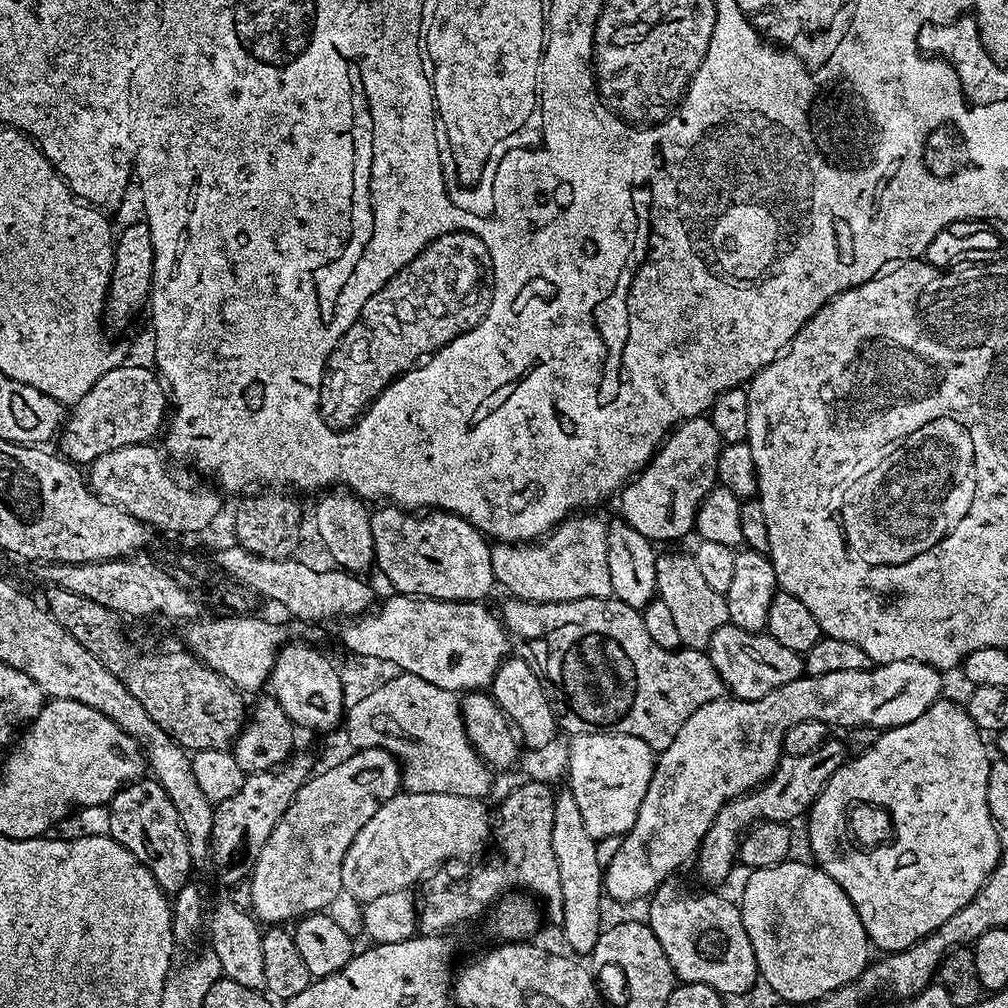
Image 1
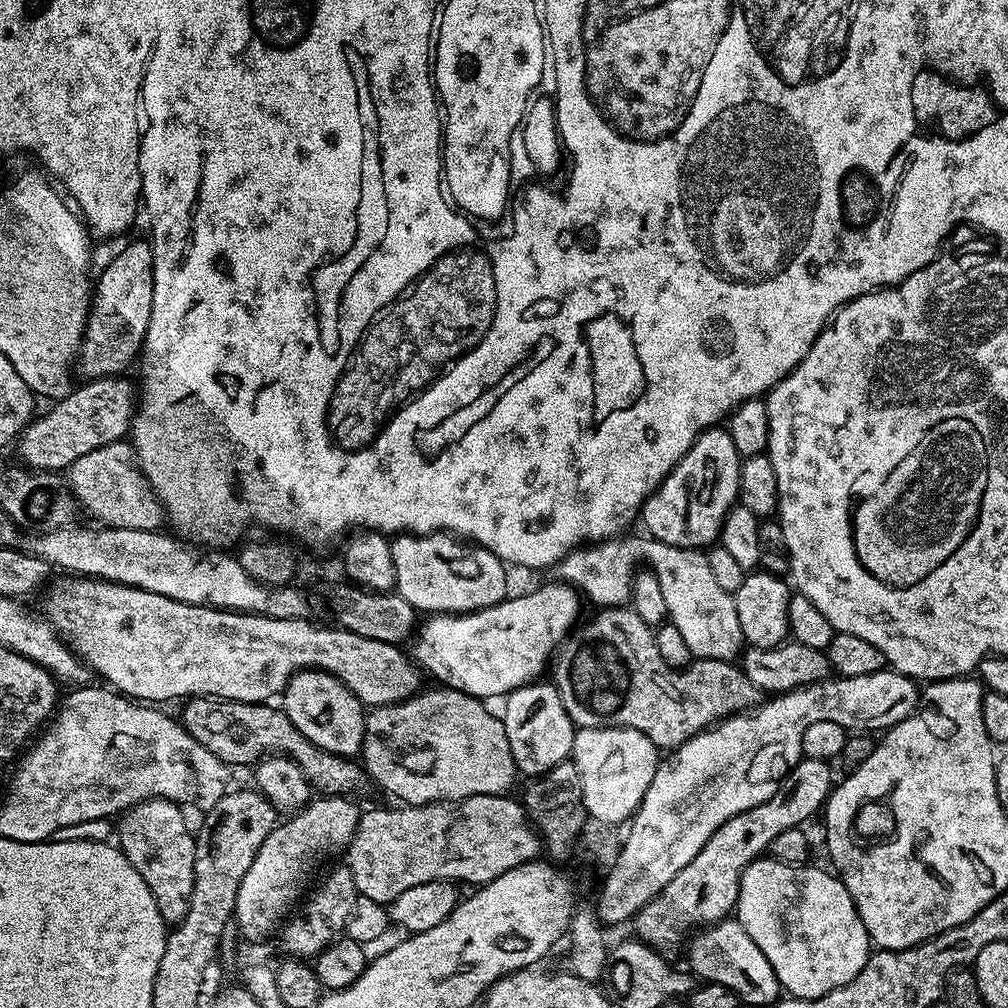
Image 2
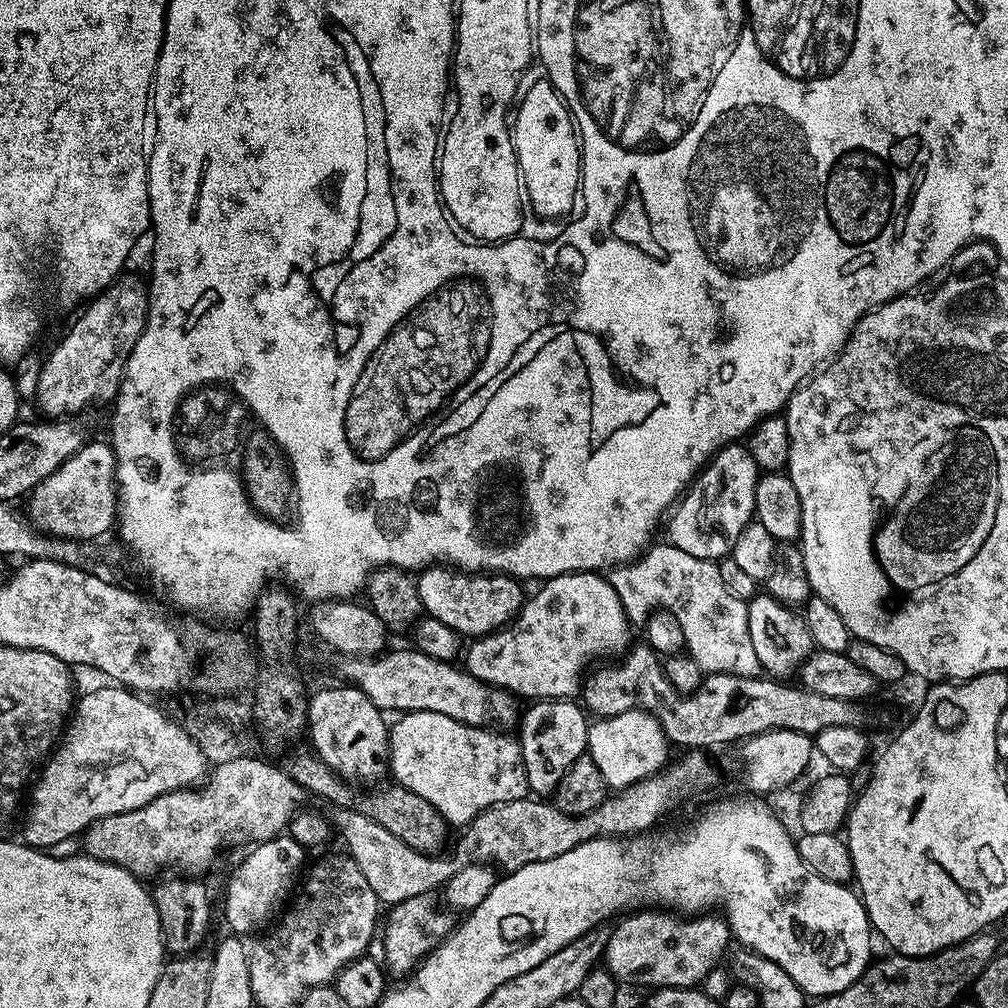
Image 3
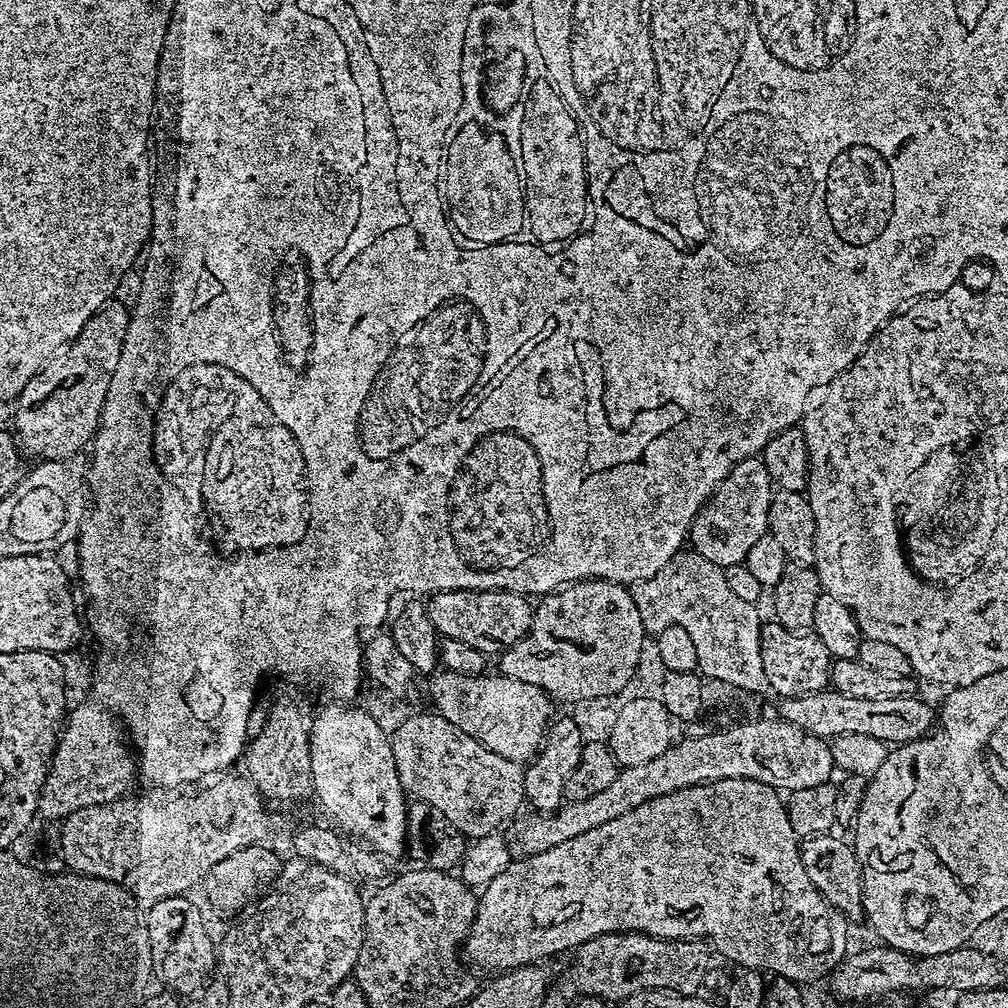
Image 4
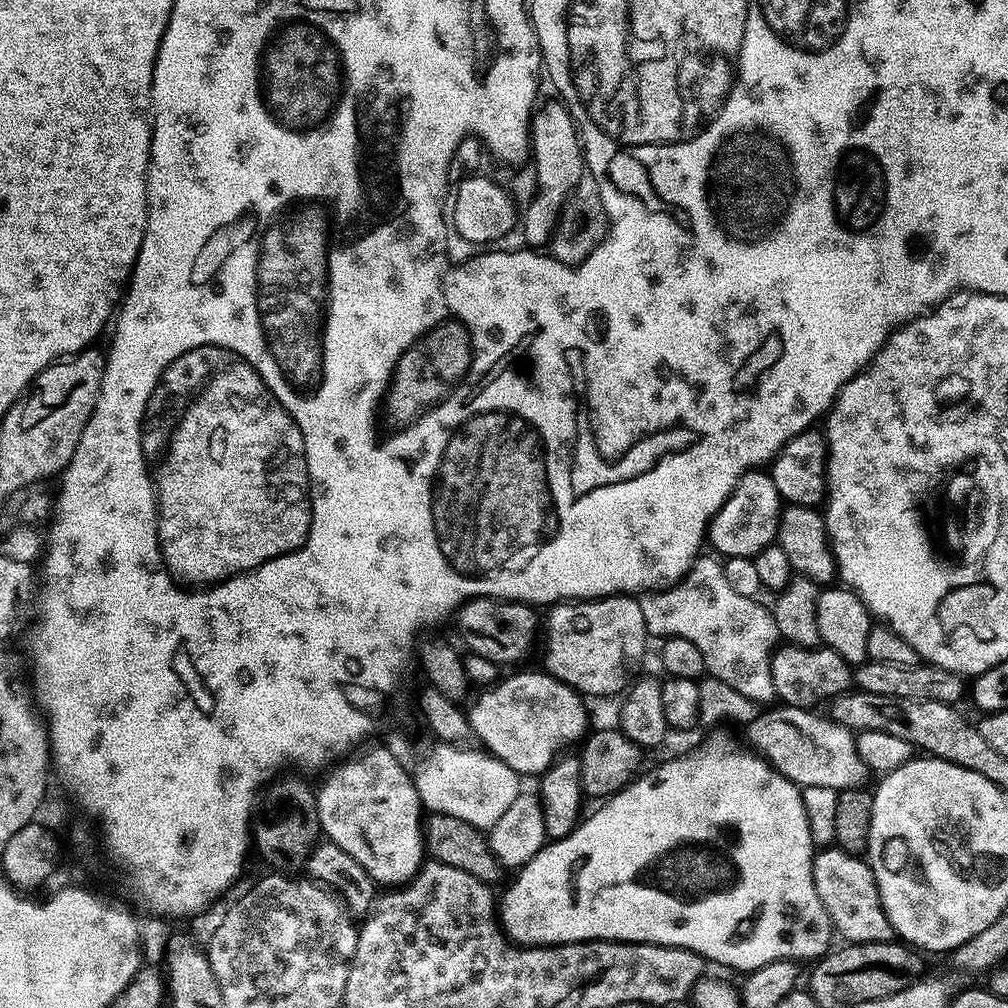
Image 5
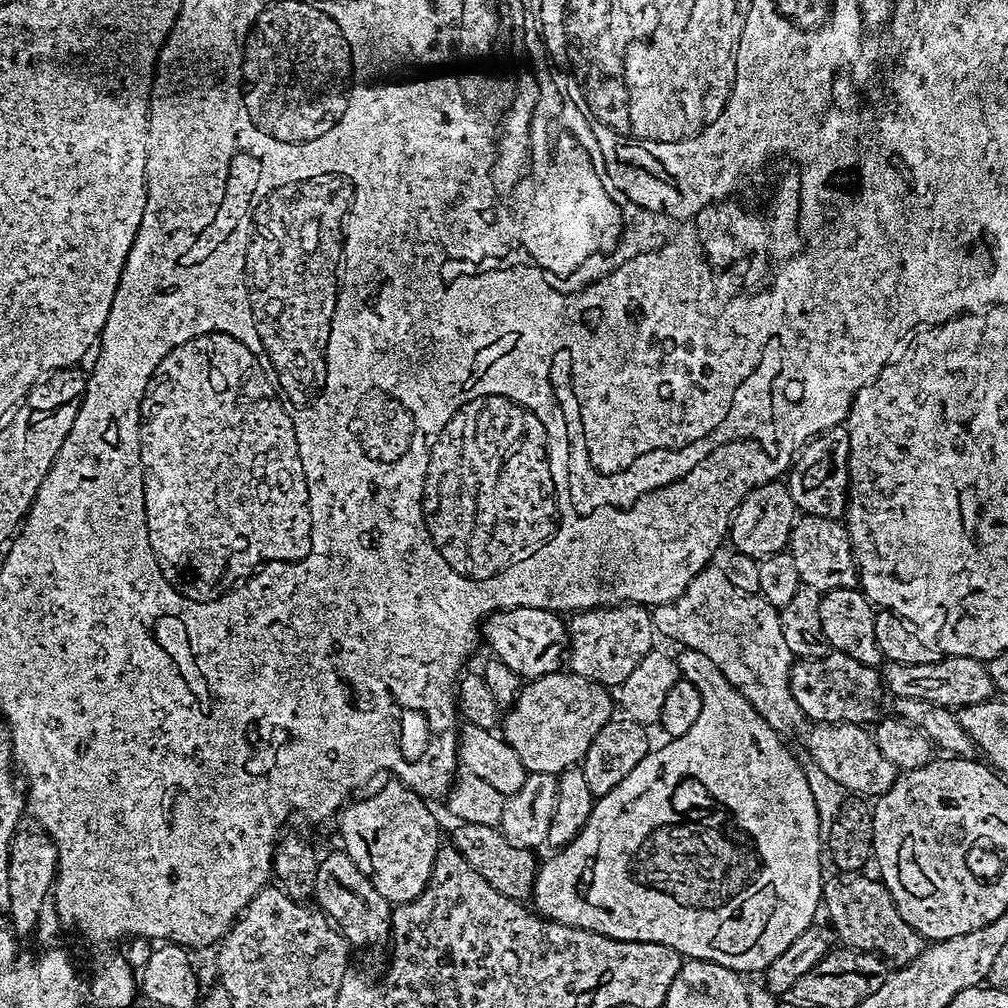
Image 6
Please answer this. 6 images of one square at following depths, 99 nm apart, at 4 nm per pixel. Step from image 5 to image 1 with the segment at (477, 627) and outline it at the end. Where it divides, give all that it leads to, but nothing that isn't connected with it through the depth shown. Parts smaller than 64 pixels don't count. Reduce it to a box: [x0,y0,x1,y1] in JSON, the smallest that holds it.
[370,506,497,602]

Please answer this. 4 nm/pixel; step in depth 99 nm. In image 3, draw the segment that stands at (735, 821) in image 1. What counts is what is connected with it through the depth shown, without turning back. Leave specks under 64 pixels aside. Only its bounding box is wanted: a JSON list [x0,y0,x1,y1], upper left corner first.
[602,910,730,989]

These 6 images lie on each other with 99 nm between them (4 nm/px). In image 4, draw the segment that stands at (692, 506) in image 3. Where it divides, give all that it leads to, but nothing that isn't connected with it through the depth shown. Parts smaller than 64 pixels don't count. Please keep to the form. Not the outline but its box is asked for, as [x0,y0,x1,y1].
[690,458,774,569]

